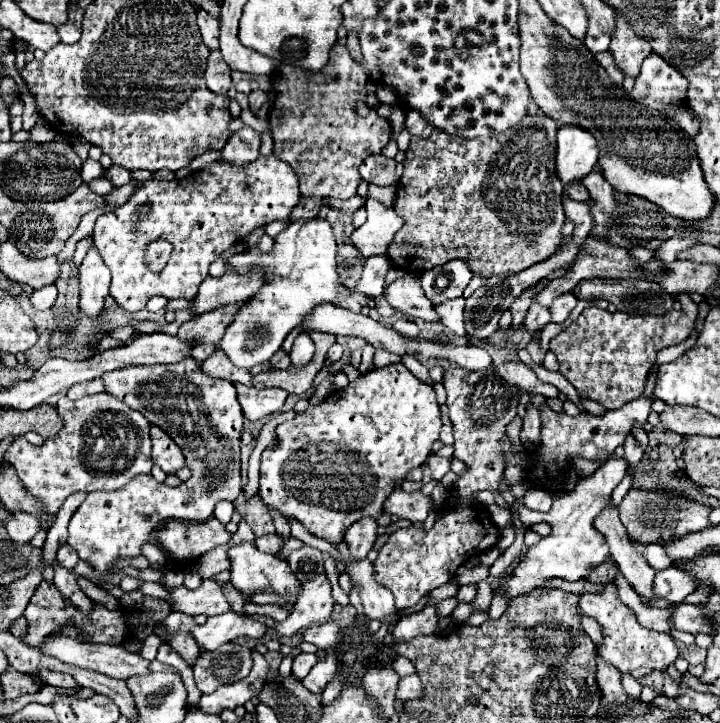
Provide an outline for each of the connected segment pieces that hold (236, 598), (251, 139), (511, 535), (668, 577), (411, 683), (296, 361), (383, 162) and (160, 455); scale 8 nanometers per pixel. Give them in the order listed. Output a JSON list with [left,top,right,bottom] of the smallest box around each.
[[226,590,246,614],[222,126,260,166],[497,526,516,551],[652,566,696,602],[396,674,424,704],[290,332,314,366],[360,154,398,186],[150,426,184,474]]

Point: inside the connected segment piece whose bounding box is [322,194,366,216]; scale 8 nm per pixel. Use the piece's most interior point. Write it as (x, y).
(349, 206)

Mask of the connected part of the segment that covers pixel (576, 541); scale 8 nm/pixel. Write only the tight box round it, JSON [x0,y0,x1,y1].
[506,456,628,600]

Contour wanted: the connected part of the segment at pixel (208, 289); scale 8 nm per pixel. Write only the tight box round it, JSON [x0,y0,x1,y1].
[192,268,260,314]

